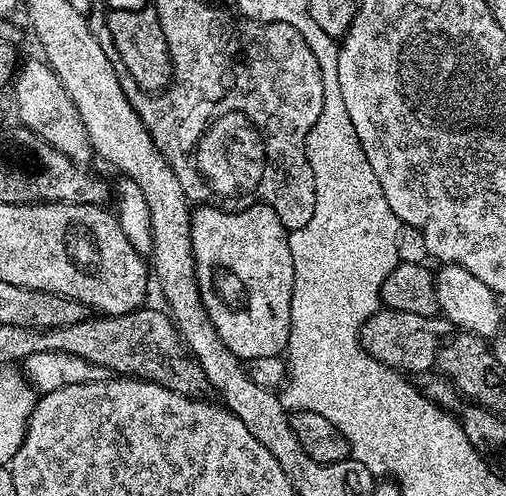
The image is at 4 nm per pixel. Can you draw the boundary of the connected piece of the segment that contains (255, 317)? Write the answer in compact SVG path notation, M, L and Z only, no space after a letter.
M256 201L251 207L244 208L243 211L221 211L218 207L206 206L210 205L198 205L193 208L190 217L190 237L194 254L194 277L198 280L198 292L202 298L202 304L210 315L210 321L216 329L220 341L224 345L228 345L228 349L237 359L249 361L256 357L281 356L285 352L286 342L290 336L290 310L292 309L292 289L294 288L294 266L292 265L288 230L273 209L263 201Z

